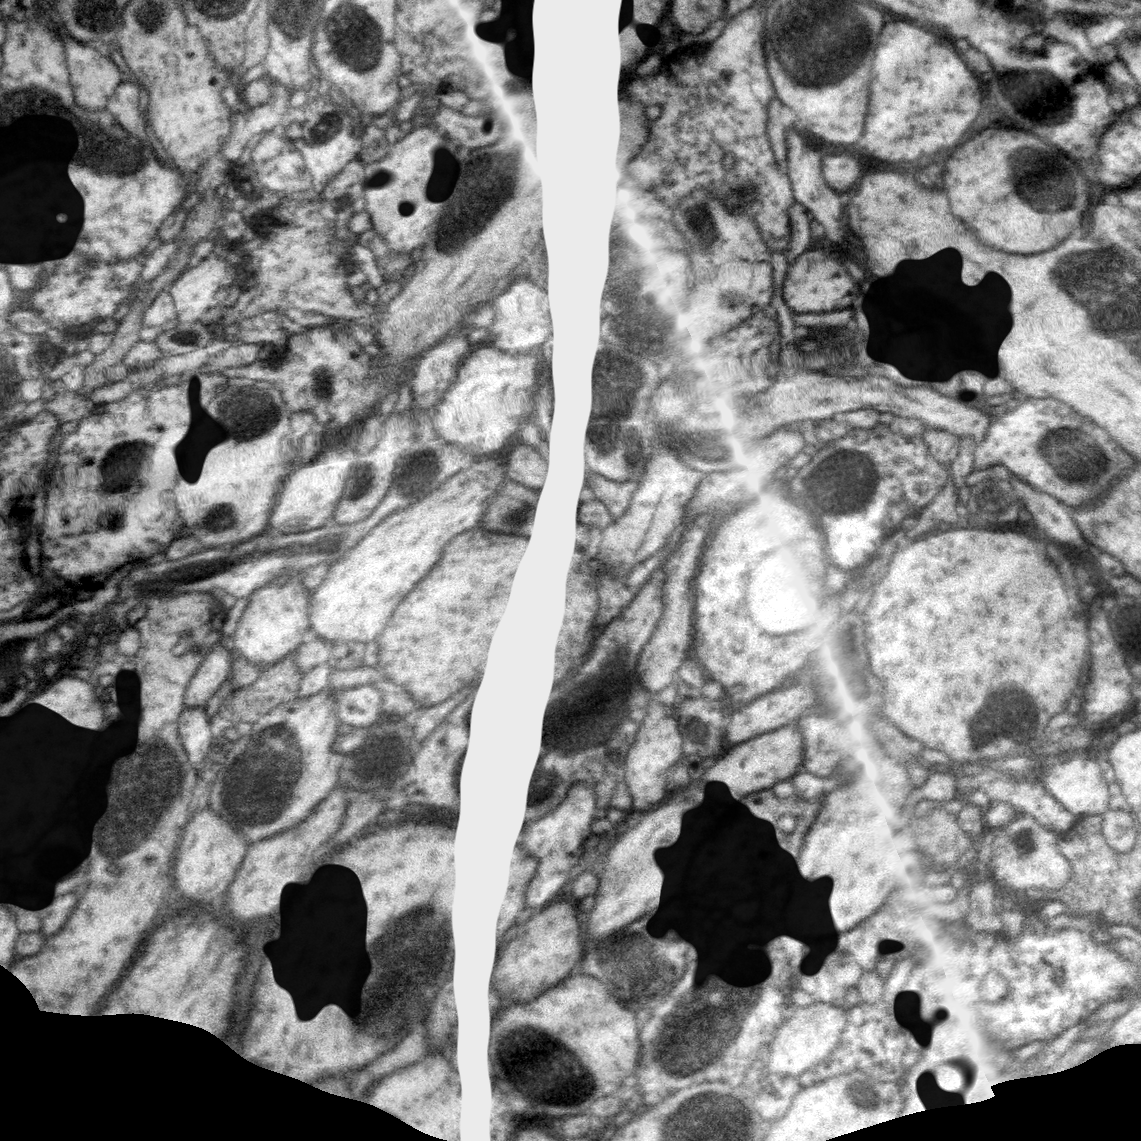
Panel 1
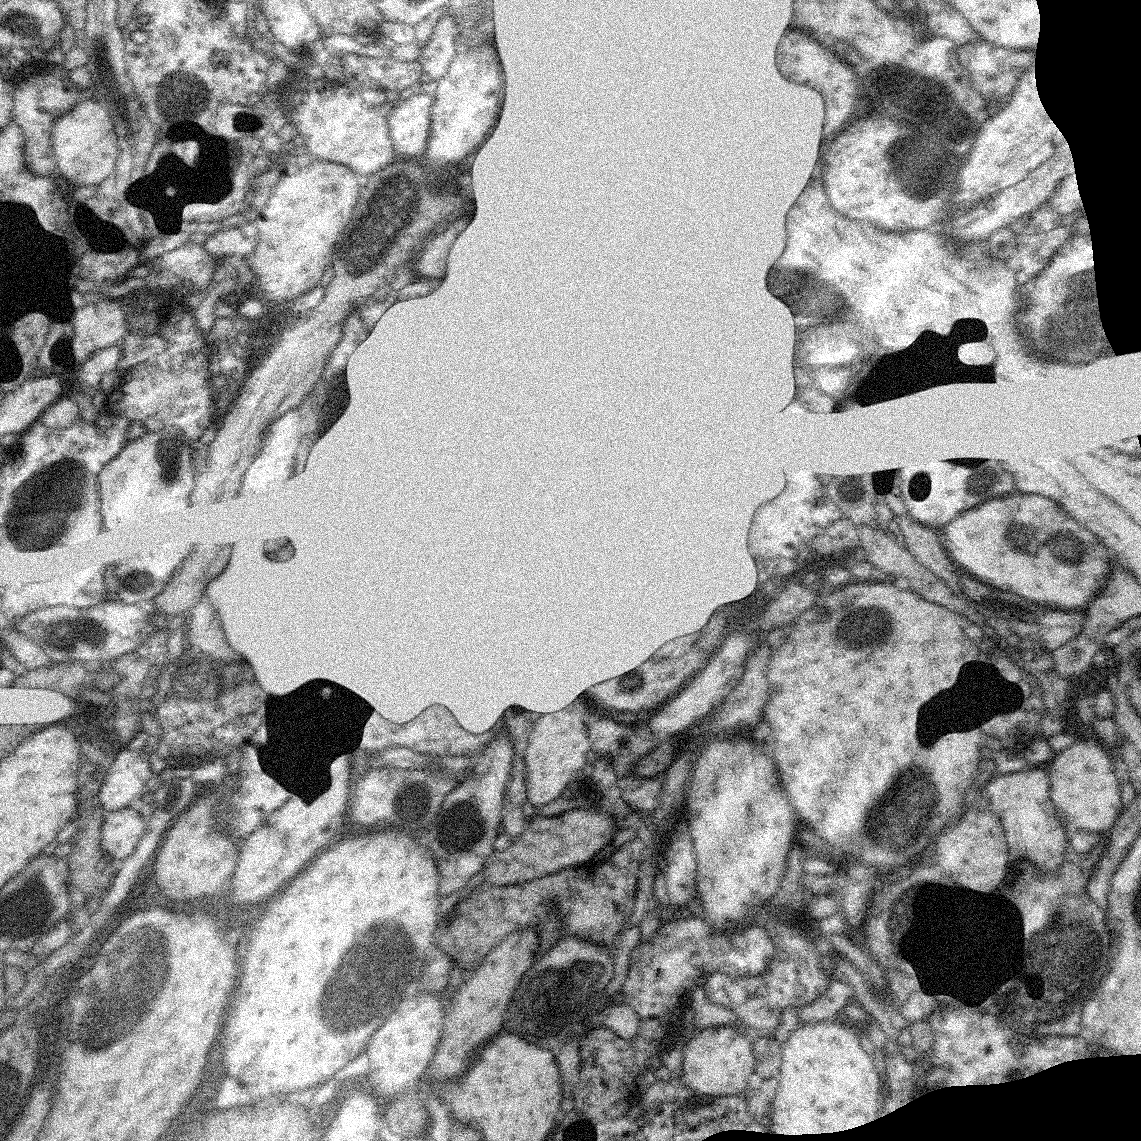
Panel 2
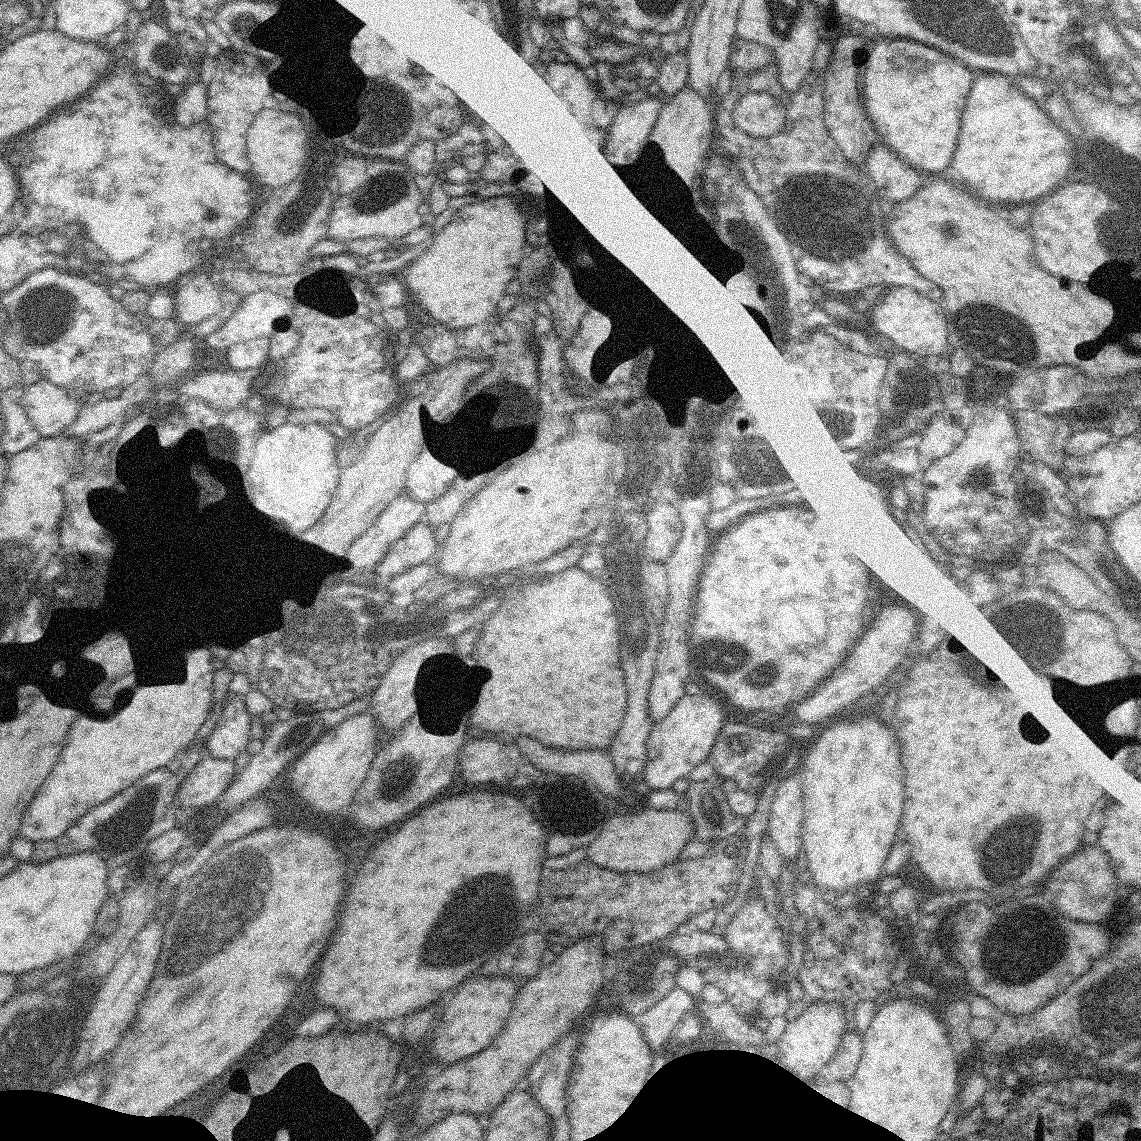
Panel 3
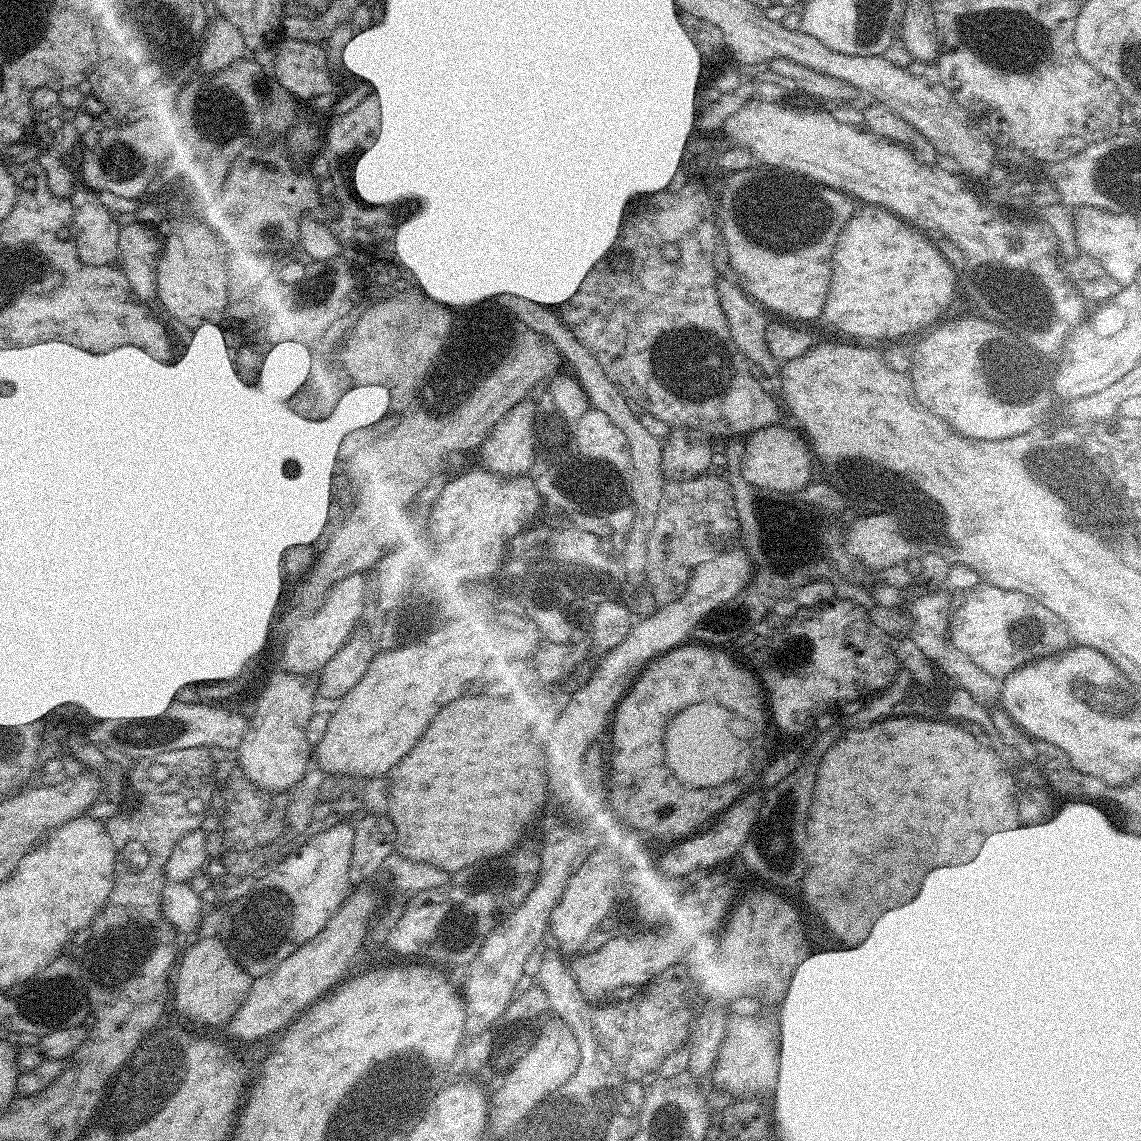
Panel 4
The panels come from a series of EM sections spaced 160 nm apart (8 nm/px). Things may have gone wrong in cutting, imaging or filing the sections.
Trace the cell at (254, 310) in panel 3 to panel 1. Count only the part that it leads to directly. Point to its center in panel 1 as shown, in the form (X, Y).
(193, 293)

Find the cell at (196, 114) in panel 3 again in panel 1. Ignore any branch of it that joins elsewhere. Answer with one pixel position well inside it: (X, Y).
(93, 79)

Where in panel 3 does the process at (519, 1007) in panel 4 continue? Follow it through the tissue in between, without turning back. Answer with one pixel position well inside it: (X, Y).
(644, 842)

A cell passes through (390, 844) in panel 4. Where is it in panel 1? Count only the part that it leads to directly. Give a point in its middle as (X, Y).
(360, 708)

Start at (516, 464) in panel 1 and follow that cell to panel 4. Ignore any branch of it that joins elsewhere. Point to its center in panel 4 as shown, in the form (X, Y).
(514, 631)

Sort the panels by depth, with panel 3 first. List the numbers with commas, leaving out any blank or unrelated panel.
3, 2, 4, 1

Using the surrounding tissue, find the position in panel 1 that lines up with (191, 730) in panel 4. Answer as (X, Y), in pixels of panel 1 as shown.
(192, 581)

